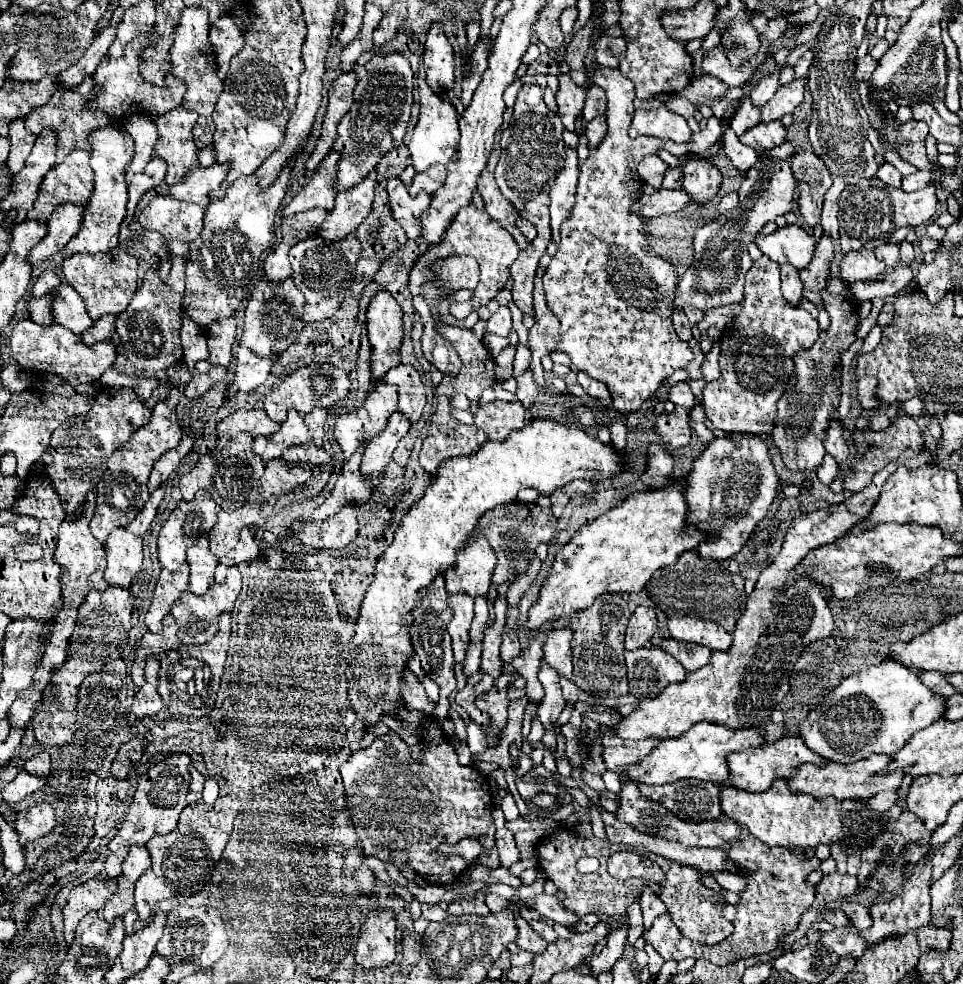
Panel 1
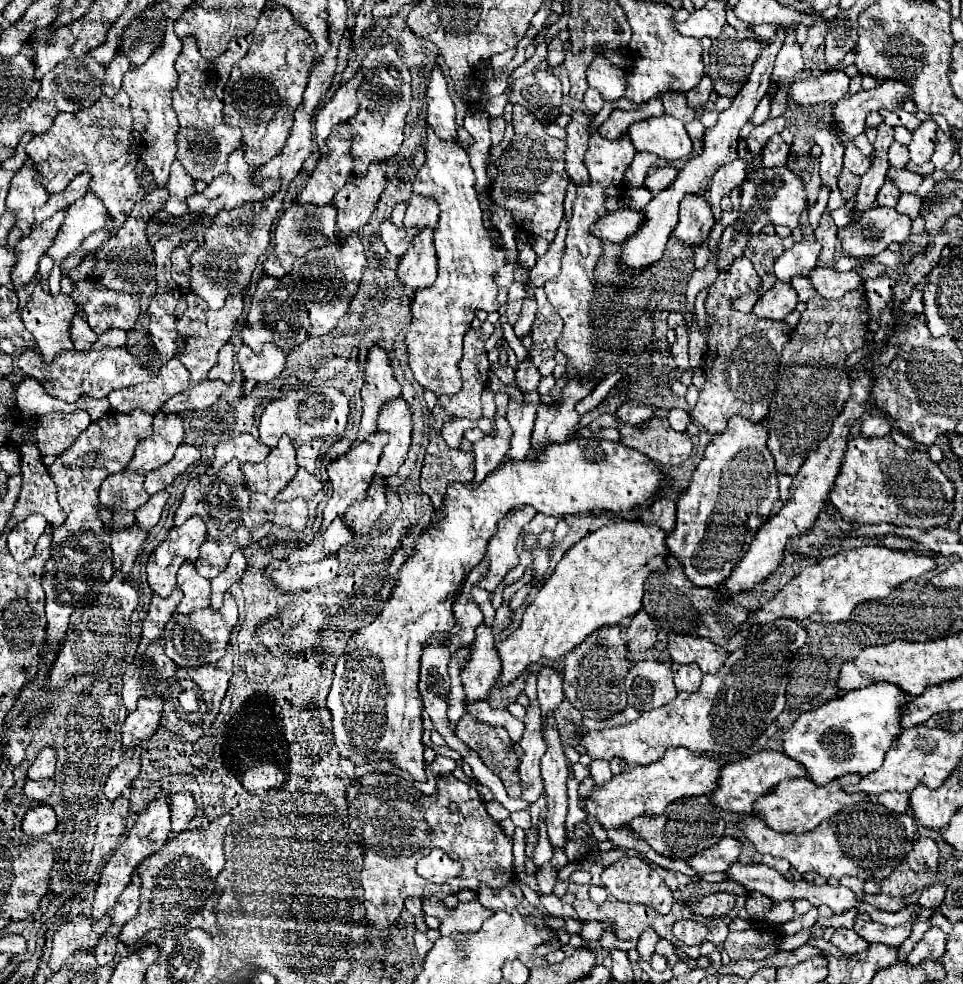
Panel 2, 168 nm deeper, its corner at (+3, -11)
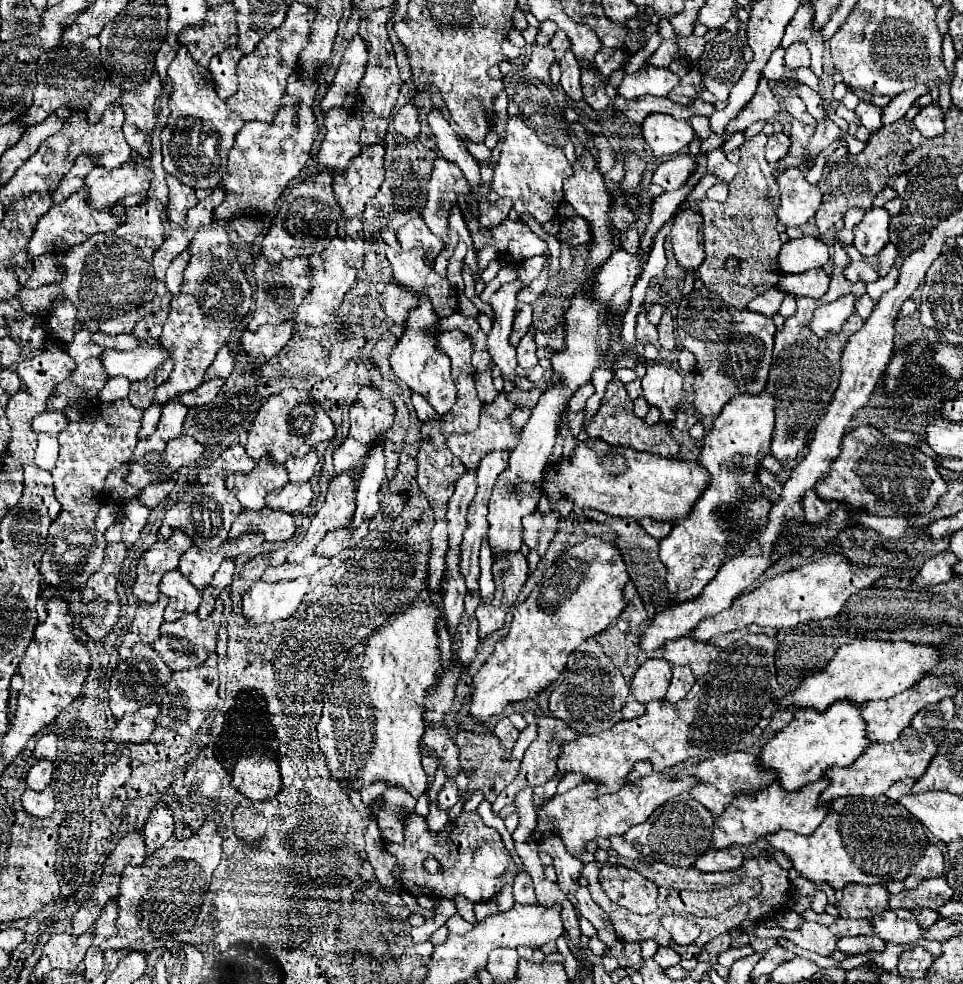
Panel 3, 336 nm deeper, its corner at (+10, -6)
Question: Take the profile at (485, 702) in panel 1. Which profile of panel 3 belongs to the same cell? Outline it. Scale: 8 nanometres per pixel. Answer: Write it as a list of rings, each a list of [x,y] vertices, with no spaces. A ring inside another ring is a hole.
[[[457,731],[457,747],[459,747],[459,763],[461,763],[461,771],[467,773],[467,777],[471,779],[467,785],[467,791],[461,793],[461,801],[469,801],[469,797],[475,791],[483,791],[485,799],[493,803],[493,799],[497,799],[497,795],[515,781],[515,777],[519,775],[519,761],[515,757],[511,757],[511,753],[501,745],[501,741],[495,735],[487,735],[487,733],[477,733],[477,731]]]

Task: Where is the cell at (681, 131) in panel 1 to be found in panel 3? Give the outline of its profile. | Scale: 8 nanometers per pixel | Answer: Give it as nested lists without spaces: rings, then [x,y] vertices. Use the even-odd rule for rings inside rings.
[[[649,115],[643,125],[643,141],[651,147],[655,157],[671,157],[685,149],[693,139],[695,131],[689,121],[675,119],[671,115]]]

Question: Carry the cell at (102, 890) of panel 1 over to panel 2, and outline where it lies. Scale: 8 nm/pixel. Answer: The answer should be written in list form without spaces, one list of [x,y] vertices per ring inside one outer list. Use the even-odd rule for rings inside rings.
[[[106,914],[98,920],[90,916],[78,916],[76,920],[62,924],[52,936],[52,956],[50,964],[64,964],[68,956],[78,950],[94,950],[100,934],[106,932],[112,918]]]

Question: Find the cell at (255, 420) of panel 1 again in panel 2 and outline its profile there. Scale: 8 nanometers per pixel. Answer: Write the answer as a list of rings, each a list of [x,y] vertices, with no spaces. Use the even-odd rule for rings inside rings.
[[[252,430],[252,434],[244,432],[244,434],[228,440],[226,444],[220,444],[216,448],[216,464],[222,466],[226,460],[234,460],[234,458],[240,460],[240,464],[262,462],[270,452],[272,449],[260,444],[256,438],[256,430]]]

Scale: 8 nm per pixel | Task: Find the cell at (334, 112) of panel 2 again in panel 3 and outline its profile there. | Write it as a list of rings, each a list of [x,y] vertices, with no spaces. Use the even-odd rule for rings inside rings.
[[[357,33],[351,45],[347,47],[347,51],[343,53],[343,59],[339,63],[339,69],[335,73],[331,87],[321,99],[323,113],[331,111],[333,107],[351,105],[351,101],[355,101],[359,81],[363,79],[363,73],[365,73],[365,63],[367,63],[367,43]]]

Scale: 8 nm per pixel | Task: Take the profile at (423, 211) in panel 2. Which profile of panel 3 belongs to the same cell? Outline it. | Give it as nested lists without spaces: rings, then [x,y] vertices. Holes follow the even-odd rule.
[[[411,219],[407,225],[403,225],[397,231],[397,241],[403,249],[415,249],[415,247],[425,249],[431,263],[445,249],[445,243],[441,243],[441,239],[437,239],[437,235],[429,231],[423,219]]]

